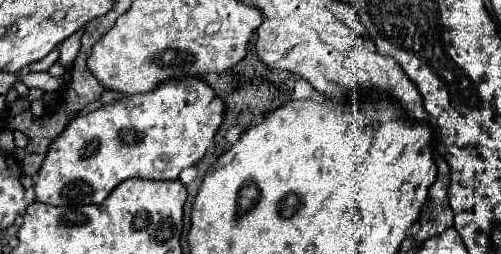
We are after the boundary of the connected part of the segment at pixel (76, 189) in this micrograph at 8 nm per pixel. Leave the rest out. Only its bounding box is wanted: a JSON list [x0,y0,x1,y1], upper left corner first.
[34,80,224,206]

